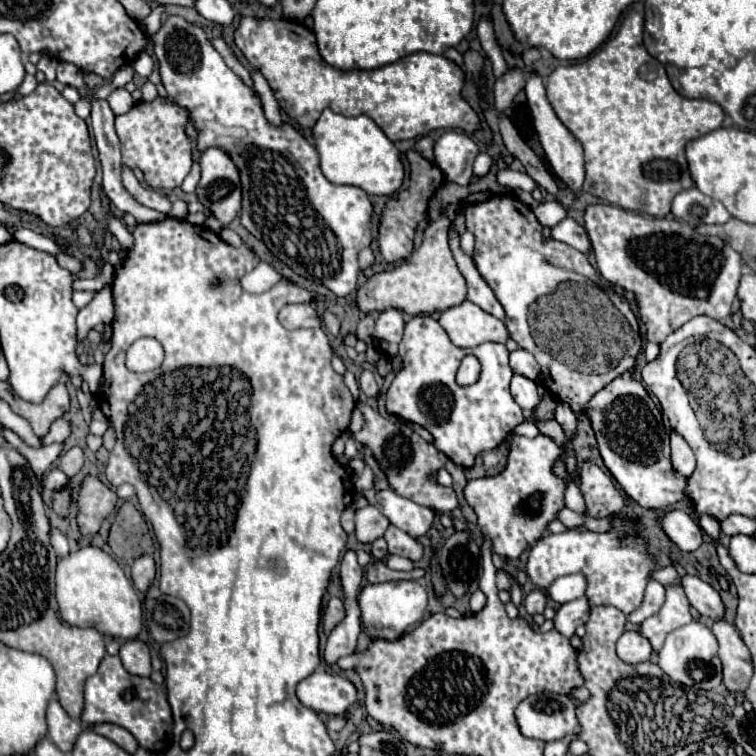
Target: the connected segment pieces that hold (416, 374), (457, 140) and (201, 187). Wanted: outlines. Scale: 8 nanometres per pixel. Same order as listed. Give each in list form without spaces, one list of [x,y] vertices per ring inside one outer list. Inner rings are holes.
[[[415,316],[407,322],[399,356],[405,368],[395,376],[387,390],[387,412],[423,426],[435,438],[435,448],[447,454],[455,464],[471,468],[475,456],[497,448],[505,436],[521,424],[523,410],[509,394],[513,370],[505,344],[485,342],[475,348],[455,346],[441,324],[431,316]],[[475,354],[481,362],[481,380],[473,386],[459,386],[455,374],[463,356]]]
[[[445,132],[435,142],[435,164],[443,170],[447,182],[467,186],[473,176],[473,160],[477,154],[477,144],[461,132]]]
[[[217,148],[205,150],[199,164],[201,164],[201,180],[195,192],[199,196],[199,202],[211,210],[211,216],[207,218],[205,226],[213,232],[219,232],[241,210],[241,178],[237,174],[237,166],[233,166],[233,160],[229,158],[229,154],[225,154],[225,150]]]

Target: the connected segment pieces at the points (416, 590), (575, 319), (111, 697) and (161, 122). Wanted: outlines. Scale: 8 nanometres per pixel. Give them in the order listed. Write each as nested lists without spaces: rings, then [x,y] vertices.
[[[383,582],[383,584],[367,584],[361,590],[359,596],[359,606],[361,606],[361,622],[365,630],[373,636],[373,624],[383,624],[383,626],[395,626],[395,632],[399,636],[403,630],[415,622],[419,622],[425,614],[427,608],[427,592],[417,584],[417,582]]]
[[[497,194],[485,202],[467,204],[465,218],[467,218],[467,230],[473,232],[473,236],[475,236],[473,260],[479,268],[479,274],[485,278],[485,282],[491,286],[497,300],[505,308],[505,314],[507,314],[505,326],[507,326],[511,338],[523,350],[531,352],[537,358],[537,362],[541,366],[543,386],[547,388],[547,392],[551,396],[555,396],[559,402],[567,402],[575,414],[583,412],[585,404],[601,388],[605,388],[611,380],[615,380],[623,372],[631,370],[631,364],[623,364],[625,360],[621,360],[621,358],[625,354],[631,358],[635,358],[633,356],[635,352],[639,354],[639,350],[641,350],[639,332],[637,330],[633,332],[633,328],[639,328],[639,326],[629,324],[625,314],[621,314],[619,308],[611,302],[611,298],[607,296],[607,292],[603,288],[607,282],[601,280],[601,276],[597,274],[597,270],[591,264],[587,264],[587,256],[563,242],[549,238],[545,232],[545,226],[541,226],[537,222],[533,210],[529,210],[515,196]]]
[[[105,656],[99,664],[99,670],[85,682],[85,710],[81,716],[83,722],[99,724],[111,722],[127,728],[141,748],[149,752],[165,752],[171,744],[173,716],[167,702],[167,692],[163,686],[155,686],[149,678],[129,674],[119,656]]]
[[[157,96],[153,102],[137,102],[129,112],[115,118],[122,164],[129,168],[141,168],[145,182],[153,190],[171,190],[181,186],[191,170],[191,142],[185,134],[187,120],[189,112],[169,98]]]

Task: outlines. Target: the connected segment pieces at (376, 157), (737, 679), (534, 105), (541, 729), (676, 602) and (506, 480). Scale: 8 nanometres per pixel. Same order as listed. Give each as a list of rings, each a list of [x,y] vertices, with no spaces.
[[[327,108],[313,128],[313,140],[329,182],[357,186],[369,196],[393,196],[401,188],[405,178],[401,152],[369,116],[347,118]]]
[[[725,620],[713,624],[713,634],[719,640],[719,658],[723,662],[723,682],[729,692],[745,692],[753,676],[753,662],[739,632]]]
[[[533,74],[529,80],[527,80],[527,86],[525,86],[525,94],[527,94],[527,102],[529,102],[529,108],[531,108],[531,114],[533,114],[533,124],[535,124],[535,130],[539,134],[539,140],[543,144],[543,150],[547,154],[547,160],[553,168],[553,172],[575,192],[581,192],[581,186],[583,186],[583,178],[585,178],[585,170],[583,170],[583,146],[581,142],[577,142],[577,138],[563,126],[563,122],[555,116],[547,96],[545,96],[545,84],[543,80]]]
[[[533,694],[519,704],[515,716],[523,736],[555,742],[581,732],[575,708],[573,696]]]
[[[667,586],[665,588],[665,602],[661,606],[661,610],[647,618],[641,624],[641,634],[651,642],[653,652],[659,652],[665,636],[677,628],[681,628],[683,624],[689,624],[691,618],[691,604],[683,592],[683,586]]]
[[[545,434],[535,438],[513,436],[503,472],[479,480],[469,480],[465,486],[465,500],[475,510],[481,532],[493,540],[493,550],[503,558],[517,560],[529,544],[537,542],[547,532],[549,522],[553,522],[559,510],[565,506],[563,496],[567,480],[553,472],[553,466],[559,458],[565,458],[567,476],[573,480],[577,474],[577,458],[571,448],[559,446]]]

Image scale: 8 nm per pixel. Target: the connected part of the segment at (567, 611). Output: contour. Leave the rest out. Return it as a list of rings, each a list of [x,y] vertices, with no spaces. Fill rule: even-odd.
[[[585,596],[563,604],[555,614],[555,630],[559,630],[567,638],[573,636],[575,628],[589,620],[589,612],[591,612],[591,606],[589,606],[589,598]]]

